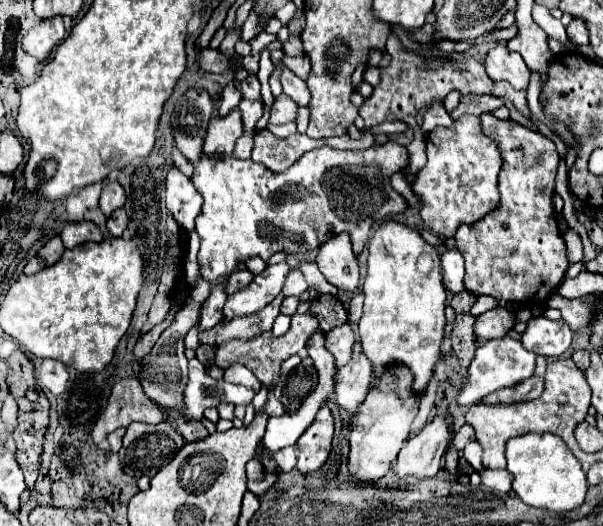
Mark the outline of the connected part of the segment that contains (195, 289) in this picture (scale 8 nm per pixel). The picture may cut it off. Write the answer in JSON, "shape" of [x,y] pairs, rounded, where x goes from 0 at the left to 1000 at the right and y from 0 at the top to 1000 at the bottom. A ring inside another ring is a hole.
{"shape":[[[330,527],[323,534],[323,542],[313,553],[313,565],[307,572],[307,580],[297,587],[297,595],[290,599],[287,614],[267,633],[264,648],[257,652],[257,660],[250,663],[250,671],[234,686],[234,724],[237,724],[237,743],[244,747],[244,755],[257,755],[257,762],[264,762],[264,770],[270,770],[270,778],[277,778],[277,785],[284,785],[284,808],[297,816],[297,823],[307,831],[307,838],[330,838],[340,835],[347,823],[343,816],[333,808],[333,800],[307,800],[297,785],[297,778],[303,774],[303,732],[310,732],[310,679],[307,679],[307,637],[310,629],[330,614],[330,595],[333,584],[340,576],[340,568],[347,565],[350,553],[350,538],[340,534],[337,527]]]}

